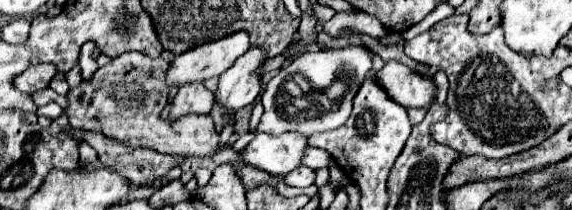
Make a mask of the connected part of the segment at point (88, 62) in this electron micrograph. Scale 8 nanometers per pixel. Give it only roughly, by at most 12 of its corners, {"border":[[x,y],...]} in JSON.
{"border":[[86,41],[80,49],[78,65],[88,79],[98,63],[94,59],[96,43]]}

